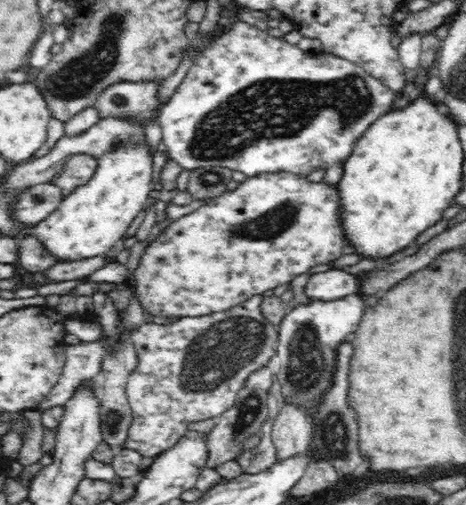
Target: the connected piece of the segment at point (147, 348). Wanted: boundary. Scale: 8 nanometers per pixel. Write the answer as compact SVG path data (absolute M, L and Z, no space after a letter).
M262 294L253 295L253 297L250 297L242 304L230 307L225 311L203 315L200 318L177 318L170 320L170 323L166 325L147 322L143 323L138 329L130 334L130 339L134 344L134 350L136 351L139 363L137 363L137 369L133 370L133 373L129 375L126 390L130 408L132 409L133 419L131 425L129 425L128 439L124 443L125 448L141 452L143 457L155 457L162 451L168 450L185 436L189 423L203 421L204 419L216 419L221 413L228 410L229 407L236 402L237 395L240 393L240 389L244 386L244 383L248 381L248 378L257 370L260 370L261 367L268 366L272 361L275 361L278 345L278 330L275 325L269 322L268 319L265 319L263 314L261 314L261 301L263 301Z

